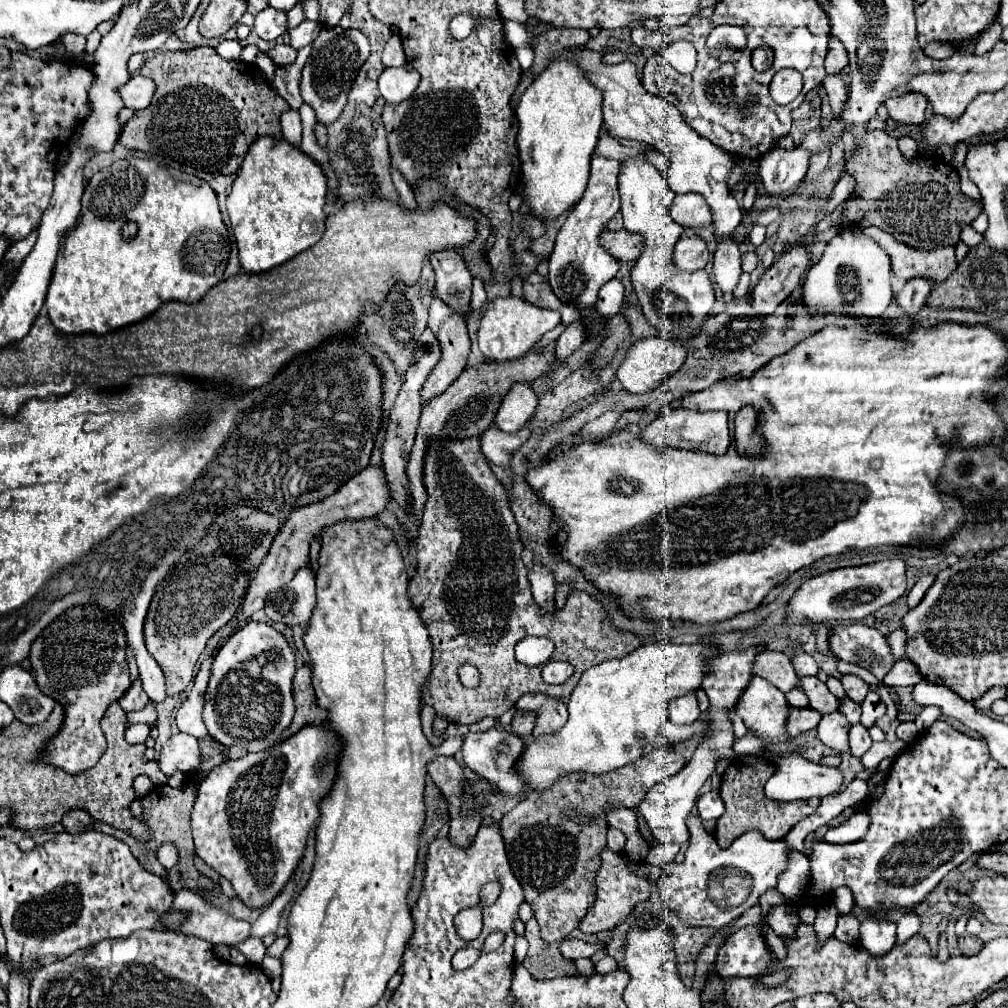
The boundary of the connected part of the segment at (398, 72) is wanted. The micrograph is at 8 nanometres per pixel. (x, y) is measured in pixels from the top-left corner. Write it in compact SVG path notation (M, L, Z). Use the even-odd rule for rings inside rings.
M402 65L396 69L384 69L384 73L378 79L378 89L386 103L396 105L406 101L418 87L420 75L410 65Z

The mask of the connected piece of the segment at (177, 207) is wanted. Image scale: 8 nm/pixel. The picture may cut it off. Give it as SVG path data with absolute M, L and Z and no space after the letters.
M132 157L114 161L88 181L78 223L62 241L46 295L48 317L62 333L92 331L104 335L104 331L144 319L144 315L150 315L166 301L196 303L210 287L222 281L230 255L230 235L216 193L202 179L184 181L182 173L168 174L168 167L160 167L153 158Z

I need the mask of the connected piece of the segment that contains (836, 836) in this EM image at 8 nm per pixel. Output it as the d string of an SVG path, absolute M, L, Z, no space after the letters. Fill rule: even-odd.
M854 813L846 823L842 823L840 827L830 827L828 833L824 835L824 839L828 843L852 843L864 837L866 829L868 829L868 817L866 813Z

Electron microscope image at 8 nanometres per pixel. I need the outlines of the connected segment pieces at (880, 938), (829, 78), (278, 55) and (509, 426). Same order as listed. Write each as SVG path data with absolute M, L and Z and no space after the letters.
M864 921L860 925L860 945L872 957L882 957L896 945L896 925L886 921Z
M832 73L832 75L826 75L824 79L824 89L826 89L826 95L830 99L830 107L834 111L834 115L840 115L840 107L844 105L844 99L846 99L846 83L842 79L842 73Z
M276 45L270 49L270 59L296 59L298 51L294 47L286 47L286 45Z
M516 383L504 397L494 425L504 433L518 433L526 421L534 415L538 405L538 395L528 383Z

